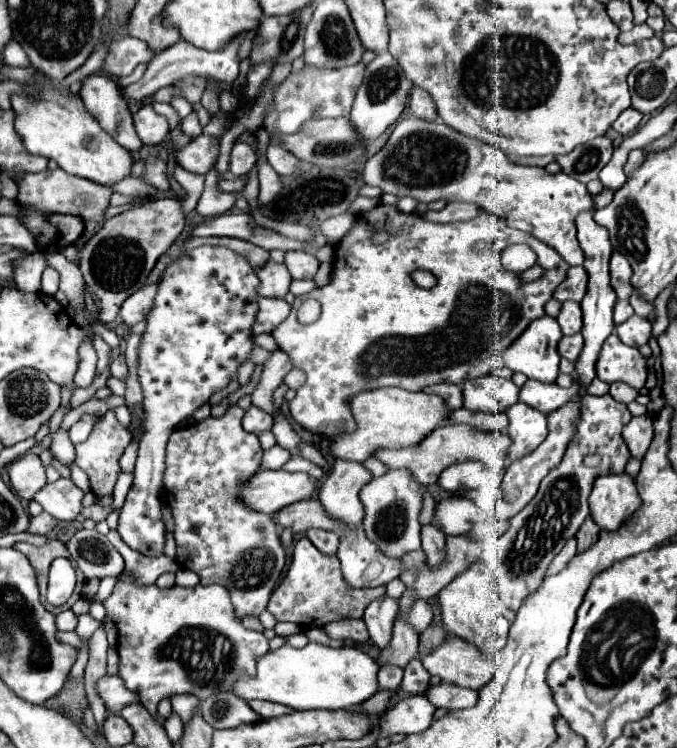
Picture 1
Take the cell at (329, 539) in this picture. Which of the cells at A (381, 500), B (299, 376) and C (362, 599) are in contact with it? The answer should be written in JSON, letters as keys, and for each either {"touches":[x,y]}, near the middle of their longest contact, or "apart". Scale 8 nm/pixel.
{"A":"apart","B":"apart","C":{"touches":[317,548]}}

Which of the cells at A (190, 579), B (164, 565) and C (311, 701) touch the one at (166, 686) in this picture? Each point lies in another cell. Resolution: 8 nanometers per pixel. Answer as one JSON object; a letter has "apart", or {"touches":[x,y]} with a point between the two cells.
{"A":{"touches":[186,586]},"B":{"touches":[135,583]},"C":{"touches":[248,674]}}

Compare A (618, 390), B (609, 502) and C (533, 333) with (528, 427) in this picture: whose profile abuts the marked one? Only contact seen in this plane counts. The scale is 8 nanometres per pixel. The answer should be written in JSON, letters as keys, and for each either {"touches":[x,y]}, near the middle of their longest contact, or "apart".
{"A":"apart","B":"apart","C":"apart"}

